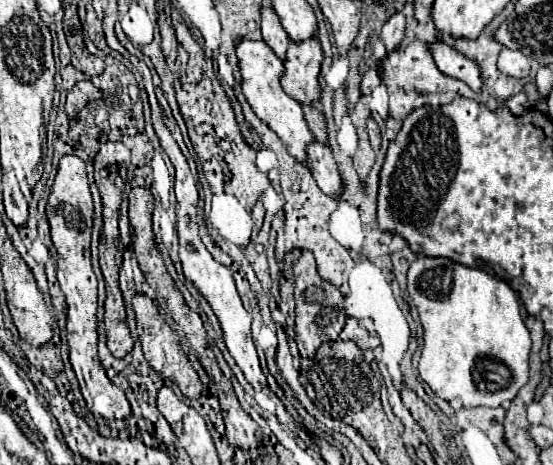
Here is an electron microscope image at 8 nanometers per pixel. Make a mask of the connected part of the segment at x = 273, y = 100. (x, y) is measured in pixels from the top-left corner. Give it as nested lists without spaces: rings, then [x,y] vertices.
[[[239,39],[235,43],[235,53],[239,59],[239,71],[241,71],[241,89],[243,95],[247,97],[251,109],[255,111],[255,115],[267,123],[277,135],[279,139],[285,143],[287,151],[297,159],[297,161],[305,161],[307,153],[305,147],[311,143],[313,135],[307,127],[307,121],[303,119],[303,111],[301,105],[291,99],[281,87],[279,87],[279,75],[283,75],[283,61],[273,53],[273,49],[261,39],[261,41],[253,41],[253,39]]]

